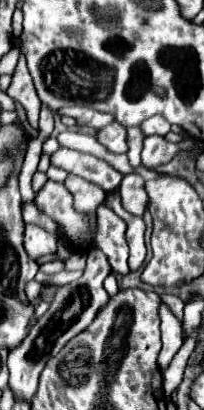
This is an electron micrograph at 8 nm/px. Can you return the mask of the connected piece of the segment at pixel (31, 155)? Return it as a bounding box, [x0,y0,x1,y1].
[18,136,44,200]

